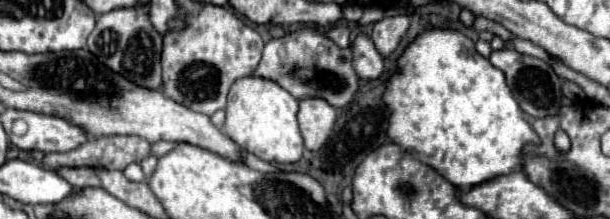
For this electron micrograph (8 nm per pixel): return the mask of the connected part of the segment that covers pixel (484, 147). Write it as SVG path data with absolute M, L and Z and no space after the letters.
M425 29L419 33L399 55L397 69L387 79L383 103L389 109L389 141L411 153L411 157L417 161L433 167L461 191L467 191L473 185L497 175L511 173L511 169L521 161L523 145L539 143L539 137L527 121L525 113L511 97L503 73L495 69L489 59L477 53L475 43L461 31Z

